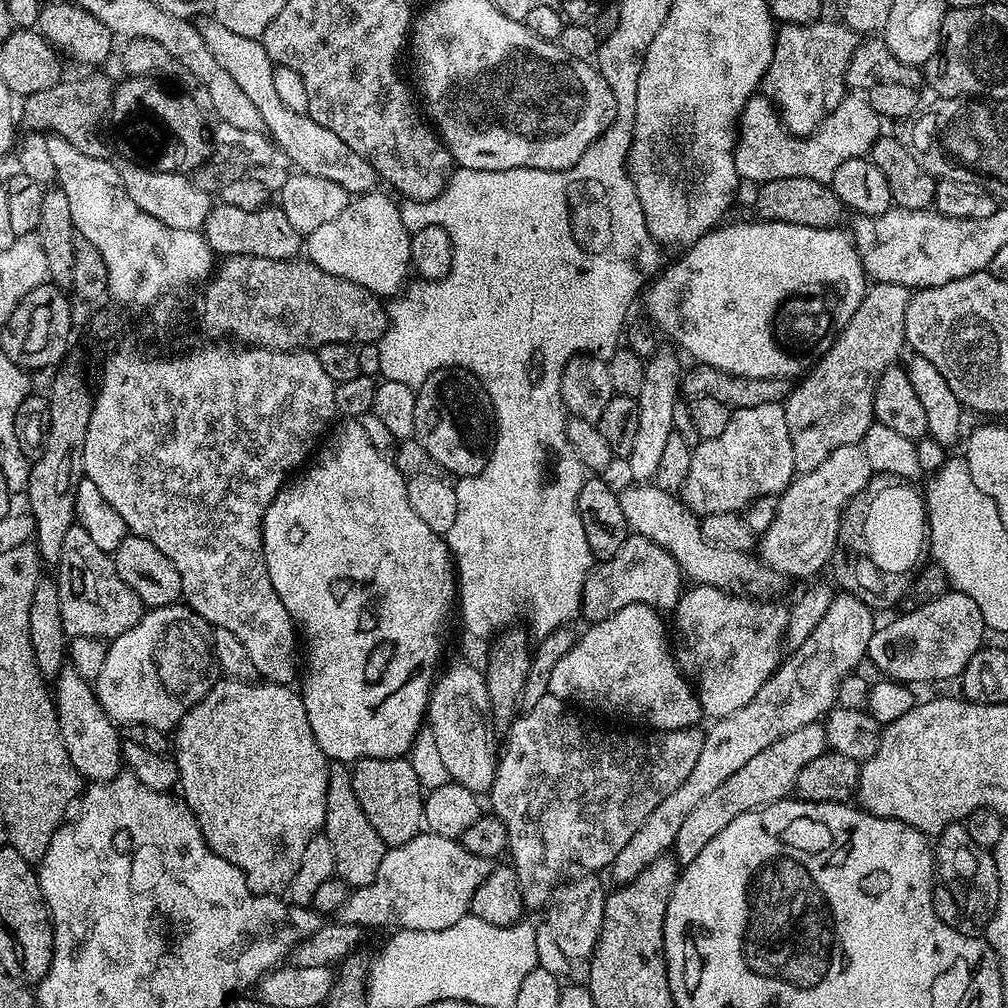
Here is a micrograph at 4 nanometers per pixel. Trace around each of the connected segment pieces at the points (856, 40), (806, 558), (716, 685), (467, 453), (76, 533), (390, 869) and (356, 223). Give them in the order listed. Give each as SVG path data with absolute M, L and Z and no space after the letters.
M818 19L810 24L780 24L777 27L774 58L764 75L762 92L776 105L780 120L792 135L812 135L820 123L844 101L846 66L850 64L850 58L861 42L861 37L849 30L847 24L834 20Z
M860 444L838 446L822 466L797 475L779 493L774 522L758 540L758 556L786 578L812 576L829 567L839 542L840 516L844 508L873 478L870 458Z
M696 584L681 595L676 604L676 636L674 632L674 655L681 672L694 685L700 700L700 710L713 721L721 720L734 710L742 710L762 690L762 686L774 675L782 663L780 648L785 647L784 635L788 632L787 607L776 604L772 598L753 598L747 594L733 594L731 591L715 588L709 584Z
M443 368L437 372L432 372L422 382L422 386L416 389L416 405L414 406L414 426L416 427L415 439L426 450L426 454L430 454L430 458L434 458L434 462L438 462L438 466L445 473L453 472L453 477L463 478L478 474L485 466L486 462L492 456L492 449L496 446L496 414L492 411L492 403L486 394L486 390L482 386L482 382L478 382L478 378L473 372L468 372L464 368Z
M78 523L66 530L58 571L65 637L111 642L133 628L146 611L138 594L122 582L115 559L106 550L100 549Z
M424 830L421 831L419 836L410 838L410 842L406 842L401 848L388 848L382 858L382 866L378 866L378 878L374 878L374 882L370 886L355 889L349 895L348 901L345 902L343 908L340 909L338 916L343 923L358 924L364 930L368 930L368 928L388 928L387 930L399 930L402 928L409 928L410 930L446 930L446 926L454 926L454 922L458 922L463 916L469 915L474 892L478 890L478 886L482 886L482 882L488 877L489 871L490 860L486 857L479 857L478 854L472 854L470 850L463 847L459 839L442 838L438 834Z
M373 190L349 199L346 210L307 233L306 256L314 266L358 282L366 290L381 298L392 298L405 287L410 276L410 230L402 222L400 204L387 196L387 191Z

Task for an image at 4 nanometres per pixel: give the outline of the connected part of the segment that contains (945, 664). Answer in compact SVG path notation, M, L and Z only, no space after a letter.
M949 590L928 603L882 625L870 638L867 659L887 679L916 686L918 682L957 679L966 663L985 643L988 627L974 598Z

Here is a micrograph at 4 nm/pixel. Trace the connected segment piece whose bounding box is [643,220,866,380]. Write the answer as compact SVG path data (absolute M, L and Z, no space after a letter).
M773 220L755 223L730 224L726 228L718 226L698 238L698 242L689 248L683 249L677 255L680 257L669 268L667 265L647 285L643 297L644 308L648 311L647 319L661 333L664 331L681 353L689 352L696 364L714 366L714 370L742 378L788 380L796 378L796 364L792 364L792 360L784 360L784 356L772 348L772 340L768 340L768 316L772 316L776 300L780 300L784 292L792 292L796 284L828 280L828 284L836 284L836 288L840 288L840 296L844 296L844 300L840 300L840 316L852 316L854 310L858 310L866 291L866 273L856 253L856 245L852 243L852 237L847 231L840 228L794 226Z

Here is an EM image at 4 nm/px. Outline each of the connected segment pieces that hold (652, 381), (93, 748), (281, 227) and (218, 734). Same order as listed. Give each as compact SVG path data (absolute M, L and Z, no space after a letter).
M661 347L653 356L647 357L642 390L635 396L638 406L638 434L634 434L634 450L630 450L626 464L629 474L632 475L631 479L636 482L648 482L655 477L658 461L662 459L662 450L666 447L666 438L674 435L674 406L682 396L682 367L680 368L679 360L681 357L671 347L668 348Z
M65 667L55 677L54 703L62 730L62 742L66 742L66 754L70 754L70 762L74 762L81 777L88 782L99 782L119 776L122 771L121 733L114 721L102 710L95 687L75 667Z
M217 203L208 211L202 229L206 242L217 257L257 256L295 260L302 252L302 234L290 226L290 218L279 206L265 206L258 210L238 210L238 206Z
M217 679L206 698L176 725L174 759L180 771L178 788L182 799L196 815L208 845L242 870L252 892L274 896L283 893L294 874L298 874L306 845L323 829L330 761L318 746L314 730L310 730L303 695L286 684L256 683Z

